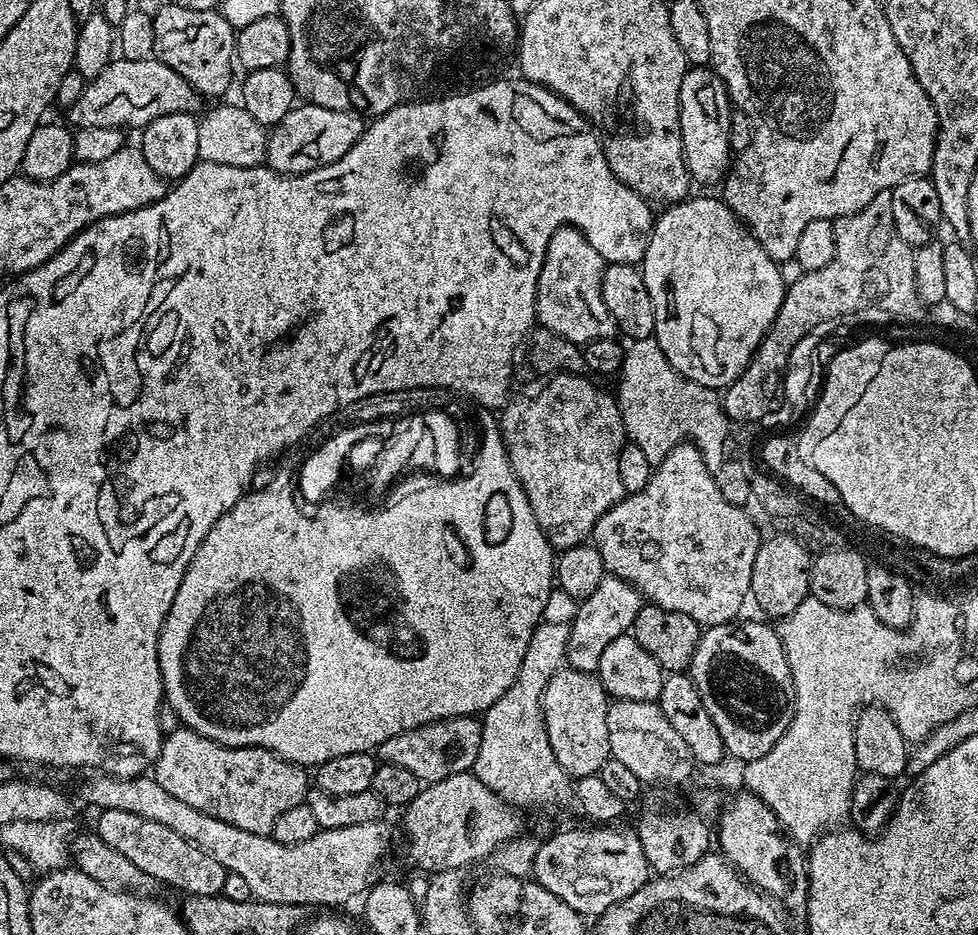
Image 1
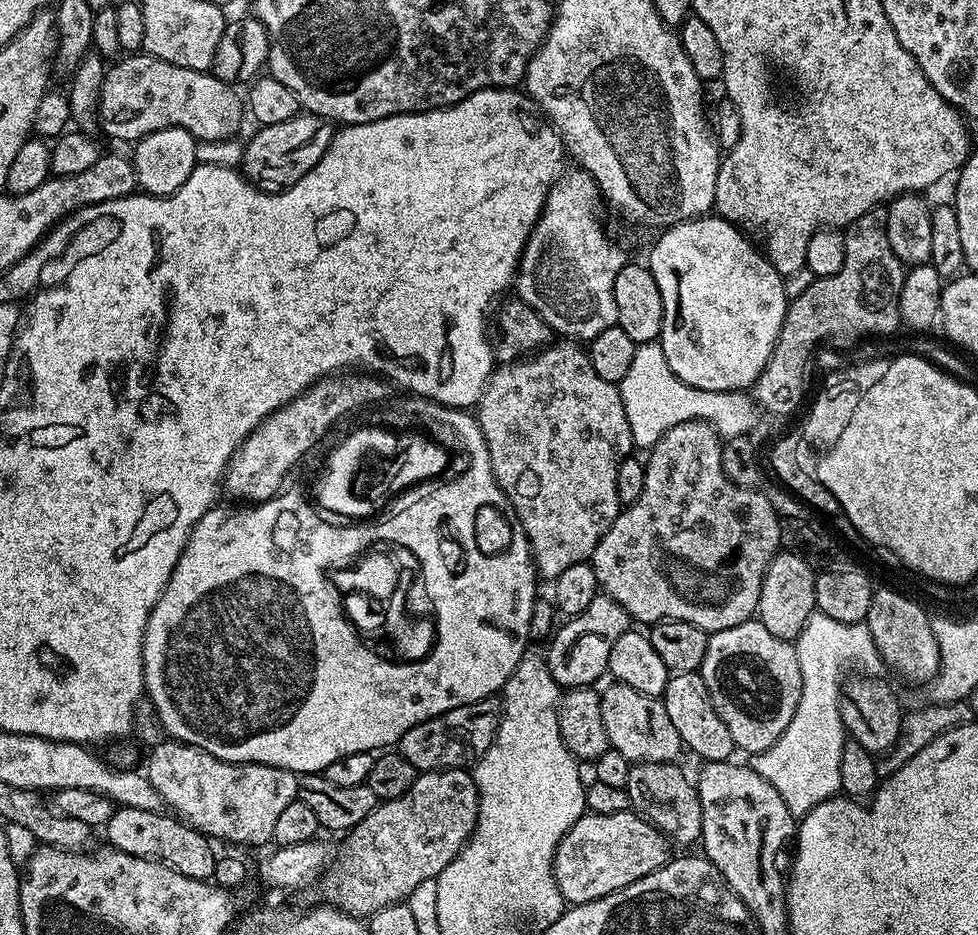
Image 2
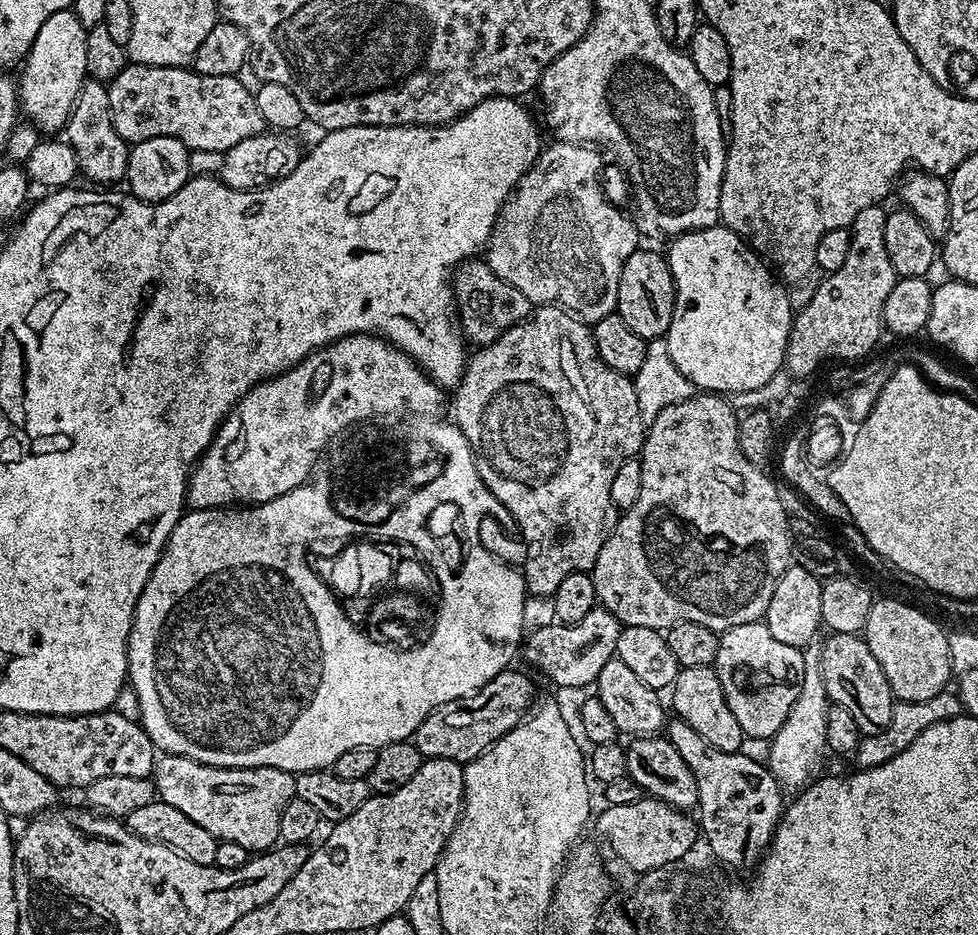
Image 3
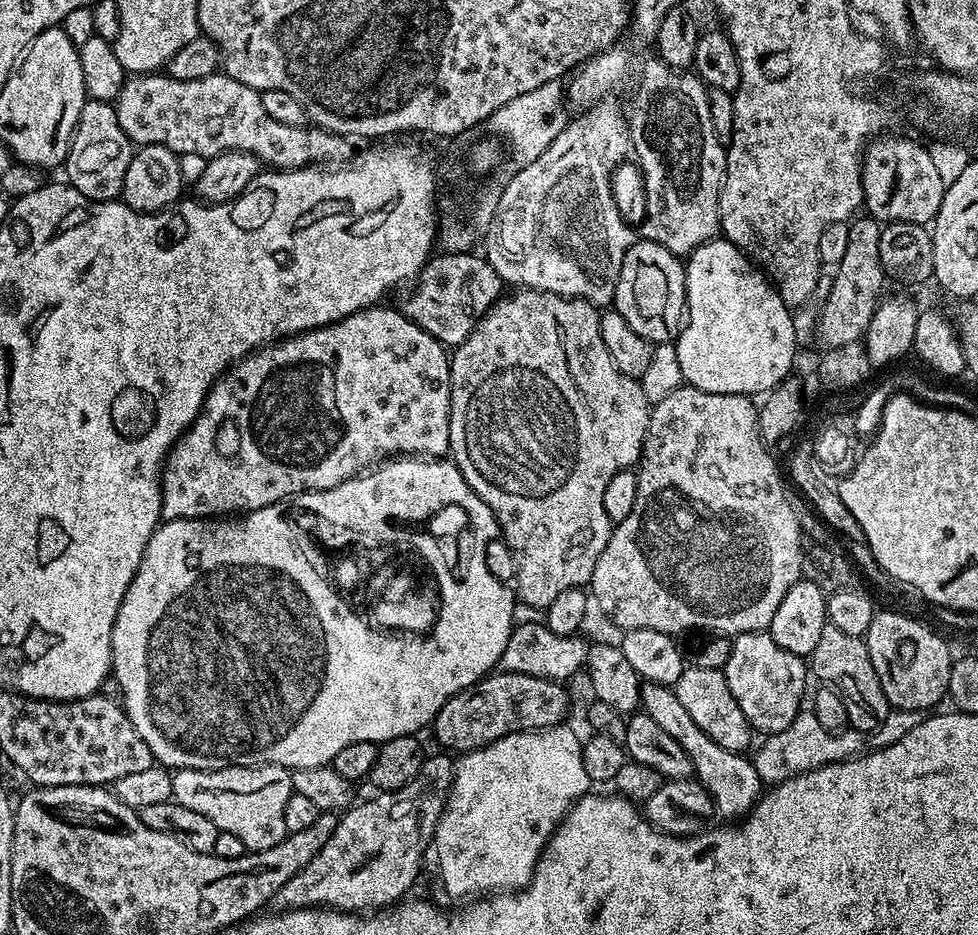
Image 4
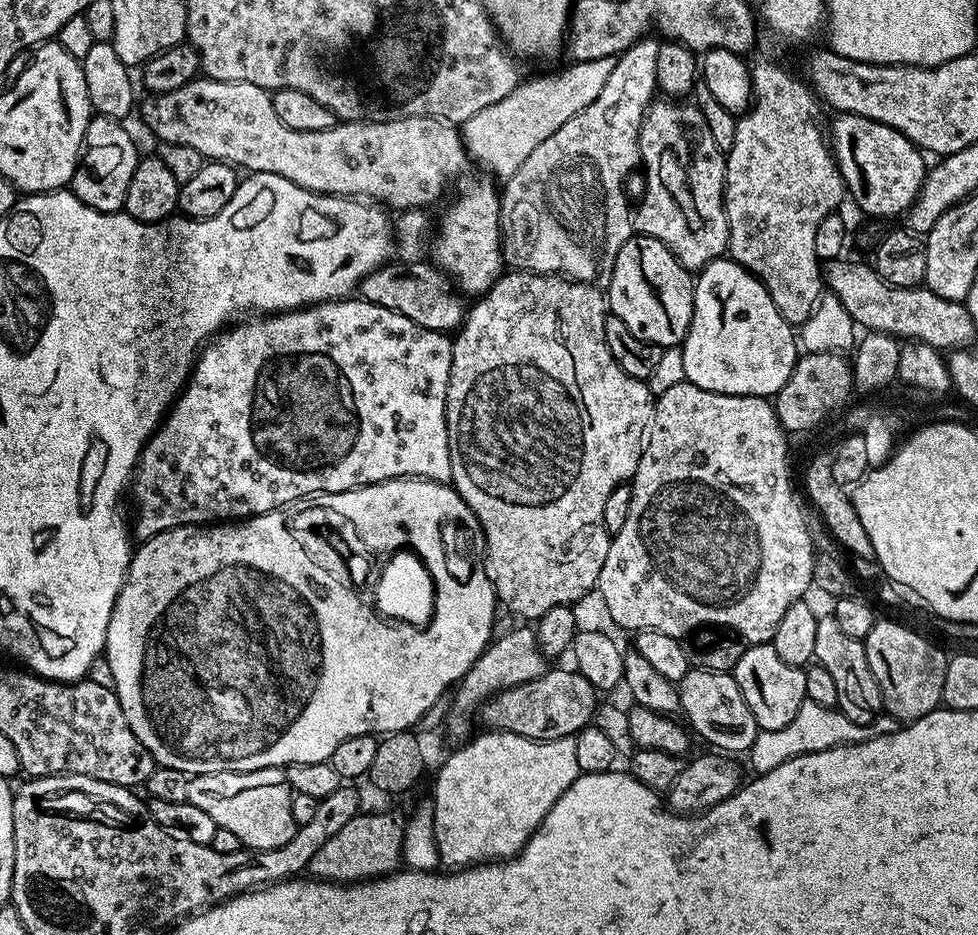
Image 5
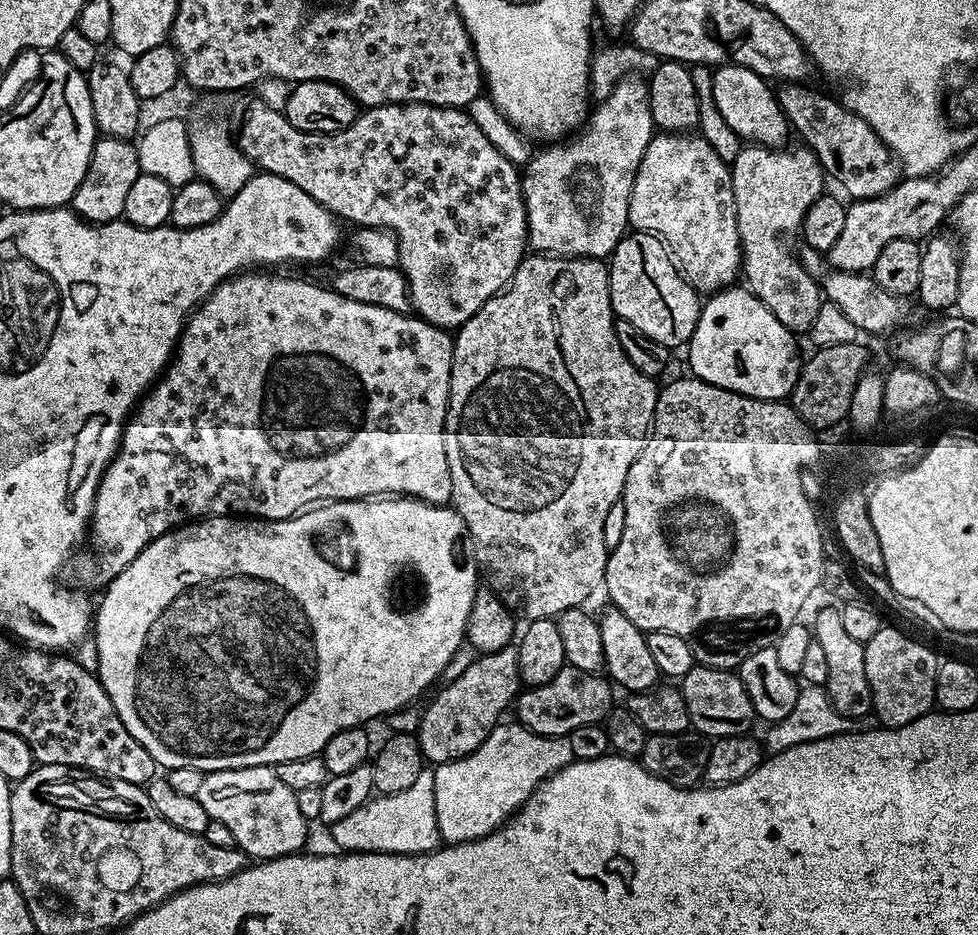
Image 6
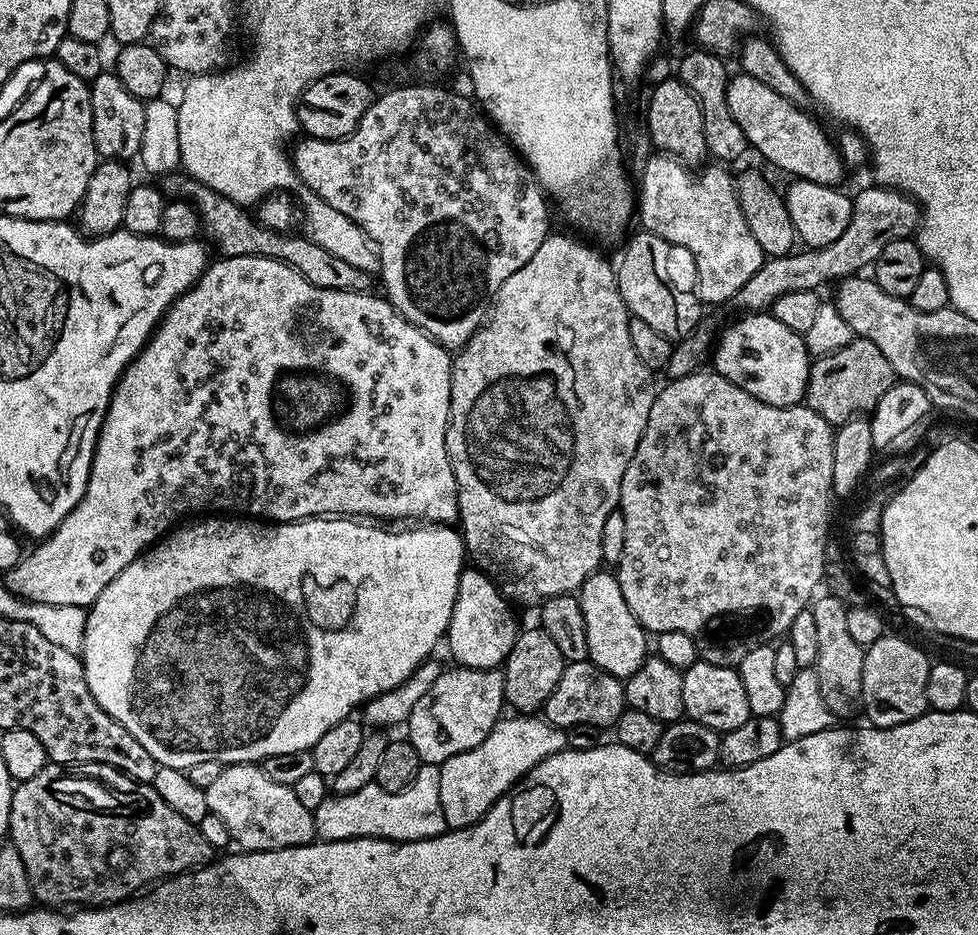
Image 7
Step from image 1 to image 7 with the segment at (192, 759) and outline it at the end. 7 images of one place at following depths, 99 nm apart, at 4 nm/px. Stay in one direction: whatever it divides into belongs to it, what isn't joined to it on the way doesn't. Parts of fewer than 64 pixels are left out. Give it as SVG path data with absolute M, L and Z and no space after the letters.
M259 763L230 764L221 767L218 778L204 789L208 810L230 830L232 844L246 852L277 852L311 844L317 839L314 818L292 788L273 782Z

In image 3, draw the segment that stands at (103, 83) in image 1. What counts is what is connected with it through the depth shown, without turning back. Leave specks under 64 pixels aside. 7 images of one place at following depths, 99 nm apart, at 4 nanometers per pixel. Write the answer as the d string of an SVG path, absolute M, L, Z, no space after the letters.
M129 63L108 84L110 114L114 130L129 145L146 138L178 138L189 150L218 150L226 153L230 146L238 146L245 138L261 135L266 125L258 106L253 89L247 88L236 76L200 76L191 67L159 68L145 64Z

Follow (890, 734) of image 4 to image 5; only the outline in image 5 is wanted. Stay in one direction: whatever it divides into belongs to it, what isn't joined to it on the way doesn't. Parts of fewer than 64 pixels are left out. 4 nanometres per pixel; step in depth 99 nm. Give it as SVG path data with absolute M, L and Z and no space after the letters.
M806 699L798 706L798 714L782 726L782 730L757 731L754 742L748 747L746 759L752 763L753 773L759 774L775 770L790 758L798 758L802 754L818 754L822 750L837 748L843 744L861 744L891 732L897 732L902 727L901 721L893 716L881 714L874 717L869 724L859 724L840 711L839 707L827 708L818 702Z

